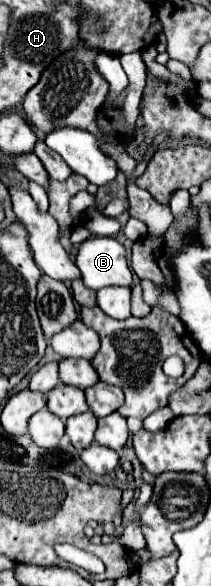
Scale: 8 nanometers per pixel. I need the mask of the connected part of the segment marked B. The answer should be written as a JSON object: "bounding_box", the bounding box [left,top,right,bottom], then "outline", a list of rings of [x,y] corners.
{"bounding_box":[76,237,134,291],"outline":[[[90,237],[84,243],[80,243],[78,255],[76,255],[76,267],[82,273],[84,285],[94,291],[108,287],[108,285],[126,287],[126,285],[132,285],[132,279],[134,279],[134,273],[130,271],[128,261],[126,261],[126,251],[114,237]]]}

